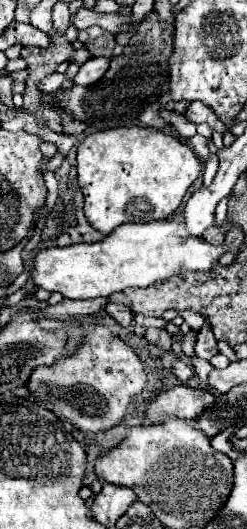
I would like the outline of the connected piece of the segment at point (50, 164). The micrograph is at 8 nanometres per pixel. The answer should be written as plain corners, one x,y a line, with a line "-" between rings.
57,152
53,158
43,158
43,160
41,160
39,174
41,174
41,176
43,176
43,172
53,172
53,174
55,174
55,172
61,168
61,164
63,164
63,158
65,158
65,156
63,156
61,152

